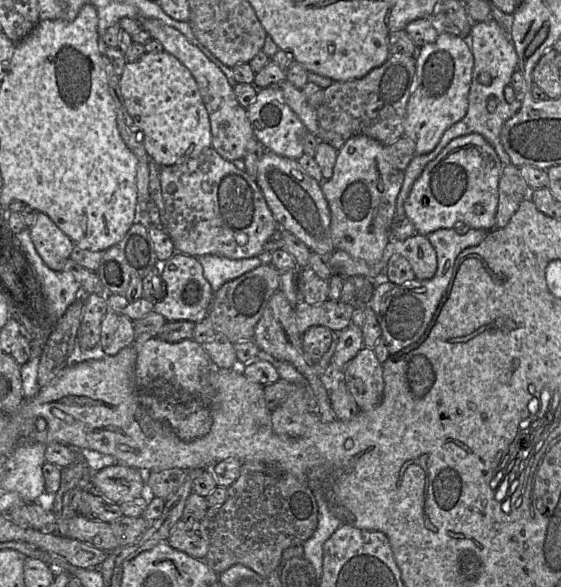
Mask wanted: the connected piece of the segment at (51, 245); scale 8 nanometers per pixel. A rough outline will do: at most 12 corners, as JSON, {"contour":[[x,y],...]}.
{"contour":[[37,213],[30,237],[43,262],[63,271],[74,243]]}

